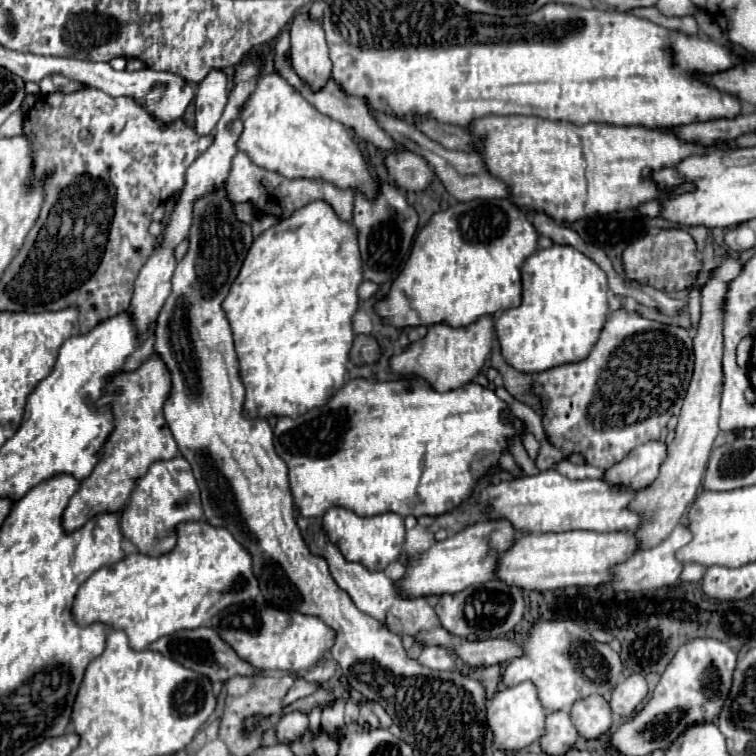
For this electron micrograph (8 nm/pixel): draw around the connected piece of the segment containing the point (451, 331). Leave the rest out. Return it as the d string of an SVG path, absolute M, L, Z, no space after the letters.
M483 316L477 322L465 326L465 328L451 328L447 324L435 324L429 328L427 336L419 342L413 342L407 350L403 350L397 356L391 356L389 368L395 374L415 374L425 378L433 390L437 392L449 392L457 390L465 384L469 384L479 370L483 368L485 360L489 358L493 342L493 322L491 316Z

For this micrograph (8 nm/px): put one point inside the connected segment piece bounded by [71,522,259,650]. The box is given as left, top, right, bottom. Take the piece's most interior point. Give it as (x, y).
(147, 597)

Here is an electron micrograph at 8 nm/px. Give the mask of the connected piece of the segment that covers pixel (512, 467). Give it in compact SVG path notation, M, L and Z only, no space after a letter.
M503 450L501 458L499 458L499 464L501 464L501 468L503 468L505 472L509 472L509 474L513 474L513 476L523 476L523 470L519 468L519 464L517 464L515 458L511 456L511 452Z

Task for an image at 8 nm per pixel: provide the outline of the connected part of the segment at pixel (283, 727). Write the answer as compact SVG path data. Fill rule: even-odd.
M291 712L291 714L285 714L279 724L275 726L277 730L277 738L281 738L281 742L289 740L289 742L297 742L297 738L301 738L301 734L305 734L309 722L307 722L307 716L305 714L299 714L299 712Z

